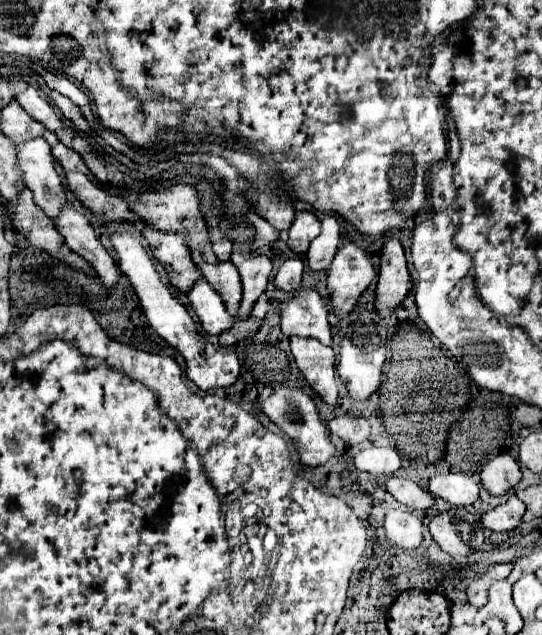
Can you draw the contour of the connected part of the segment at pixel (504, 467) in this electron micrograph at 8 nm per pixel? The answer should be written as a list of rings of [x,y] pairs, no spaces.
[[[507,452],[491,458],[481,470],[481,482],[483,482],[485,490],[495,494],[495,496],[505,494],[519,480],[521,480],[519,464]]]

